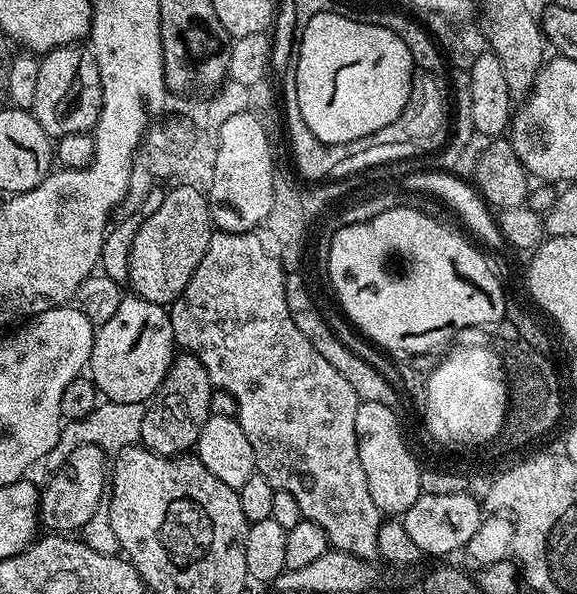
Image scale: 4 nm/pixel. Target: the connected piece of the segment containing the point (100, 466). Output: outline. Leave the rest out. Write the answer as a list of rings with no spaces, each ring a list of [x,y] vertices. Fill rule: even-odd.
[[[88,443],[78,447],[55,471],[56,475],[48,482],[48,487],[43,487],[40,496],[40,517],[39,521],[48,525],[47,529],[52,532],[80,532],[84,525],[95,516],[101,513],[102,503],[106,498],[106,466],[104,470],[104,457],[106,451],[101,446]]]

